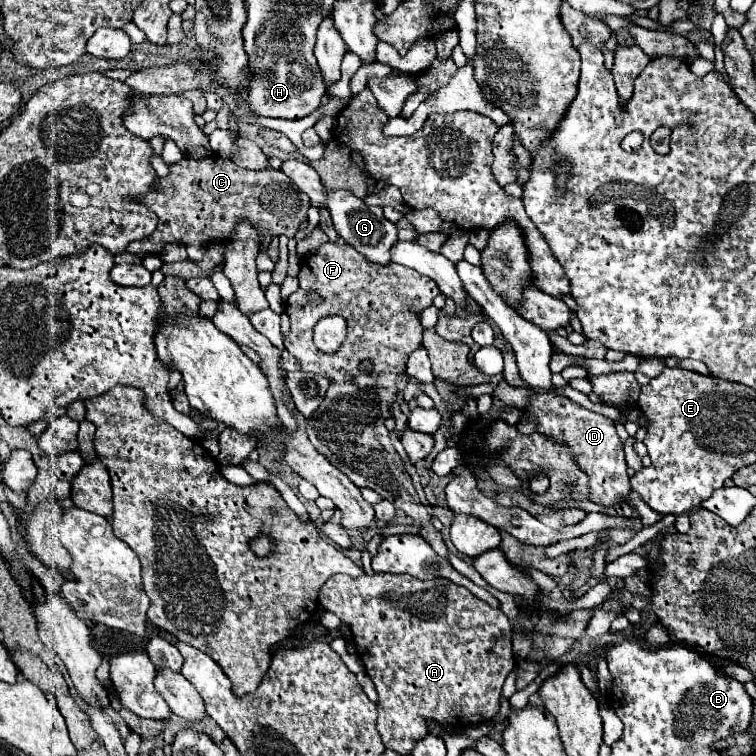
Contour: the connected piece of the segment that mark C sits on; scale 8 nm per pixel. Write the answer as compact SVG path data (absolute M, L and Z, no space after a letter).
M207 156L201 160L183 158L179 164L169 166L169 170L169 176L157 178L155 190L141 198L141 202L159 216L159 224L149 238L129 244L127 252L135 256L159 254L167 242L211 244L229 240L235 224L241 220L253 222L261 238L283 234L293 238L311 206L309 196L297 190L281 170L253 172L221 156Z

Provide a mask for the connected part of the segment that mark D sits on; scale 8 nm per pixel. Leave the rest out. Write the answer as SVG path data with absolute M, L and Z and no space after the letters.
M553 392L531 394L523 418L533 420L537 424L539 434L553 438L553 442L561 442L563 446L569 446L569 452L573 454L577 466L589 478L589 500L591 502L609 508L629 498L631 486L629 486L623 446L617 436L615 422L611 418L591 412L575 404L573 400L553 394Z

